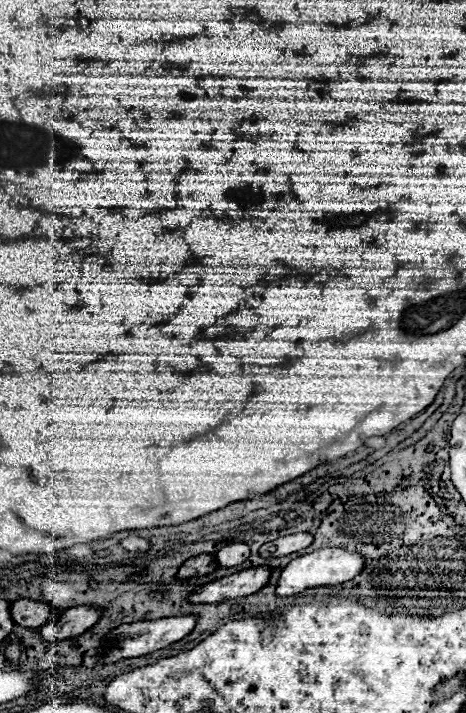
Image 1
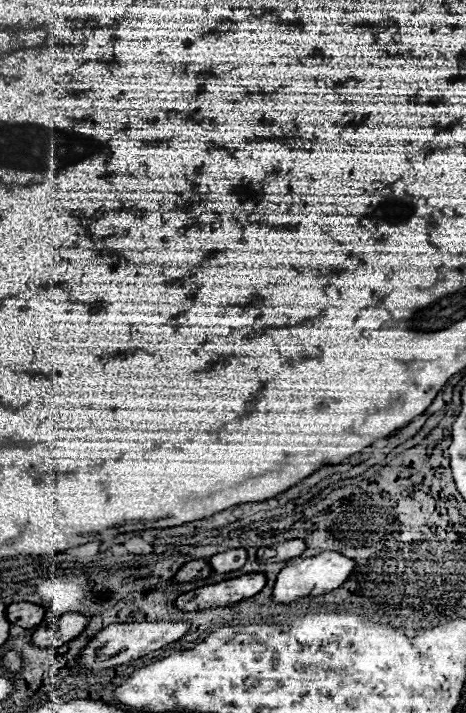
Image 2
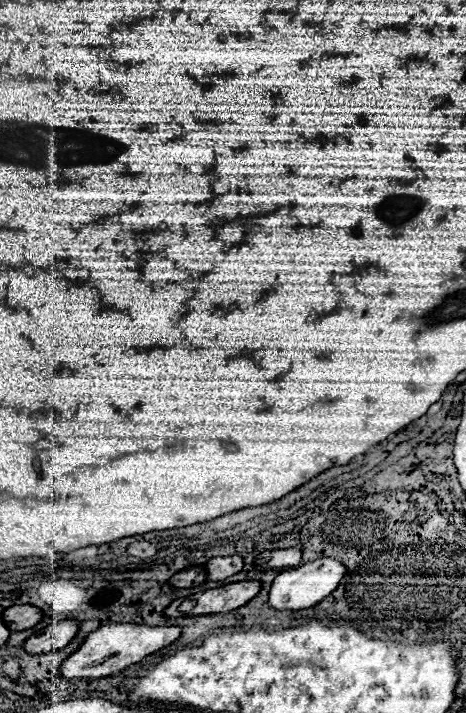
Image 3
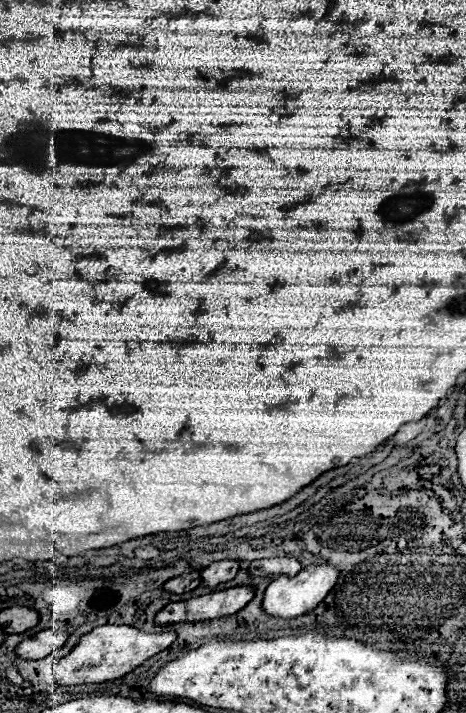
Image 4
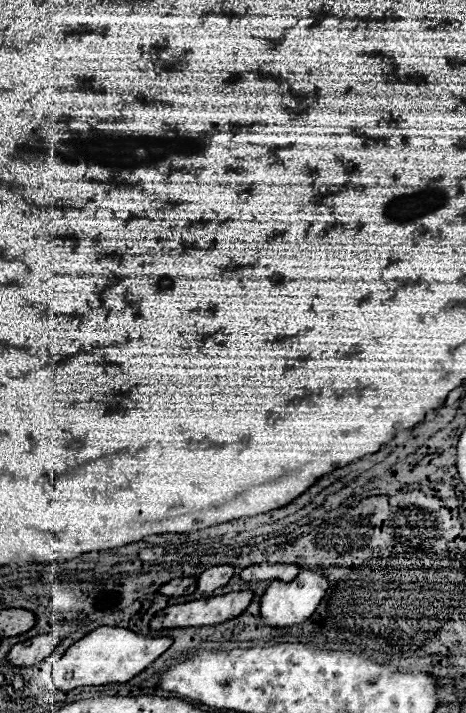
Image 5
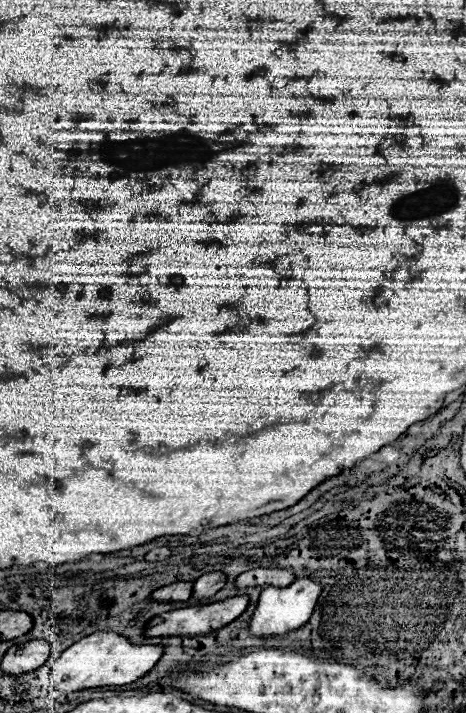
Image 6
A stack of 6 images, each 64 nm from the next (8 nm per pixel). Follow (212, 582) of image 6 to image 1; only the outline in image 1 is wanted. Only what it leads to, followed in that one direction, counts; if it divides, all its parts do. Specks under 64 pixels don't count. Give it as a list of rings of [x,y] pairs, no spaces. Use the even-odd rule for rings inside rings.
[[[232,542],[216,552],[216,560],[220,568],[232,568],[242,564],[250,556],[250,546],[242,542]]]

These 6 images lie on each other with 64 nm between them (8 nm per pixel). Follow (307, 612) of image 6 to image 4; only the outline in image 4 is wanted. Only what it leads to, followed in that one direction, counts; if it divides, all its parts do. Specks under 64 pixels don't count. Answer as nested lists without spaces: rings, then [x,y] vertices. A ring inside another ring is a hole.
[[[318,564],[318,566],[304,566],[296,576],[278,576],[270,586],[266,588],[264,594],[264,610],[276,618],[296,618],[306,612],[312,612],[336,586],[338,580],[338,570],[328,564]]]

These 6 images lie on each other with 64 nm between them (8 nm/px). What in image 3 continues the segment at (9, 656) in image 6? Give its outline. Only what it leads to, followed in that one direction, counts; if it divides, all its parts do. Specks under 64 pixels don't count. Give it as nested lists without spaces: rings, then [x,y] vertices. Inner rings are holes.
[[[74,618],[60,620],[60,622],[52,624],[50,628],[30,636],[24,642],[24,648],[30,654],[48,654],[52,650],[60,650],[60,648],[64,648],[76,636],[78,628],[80,628],[80,622],[74,620]]]

